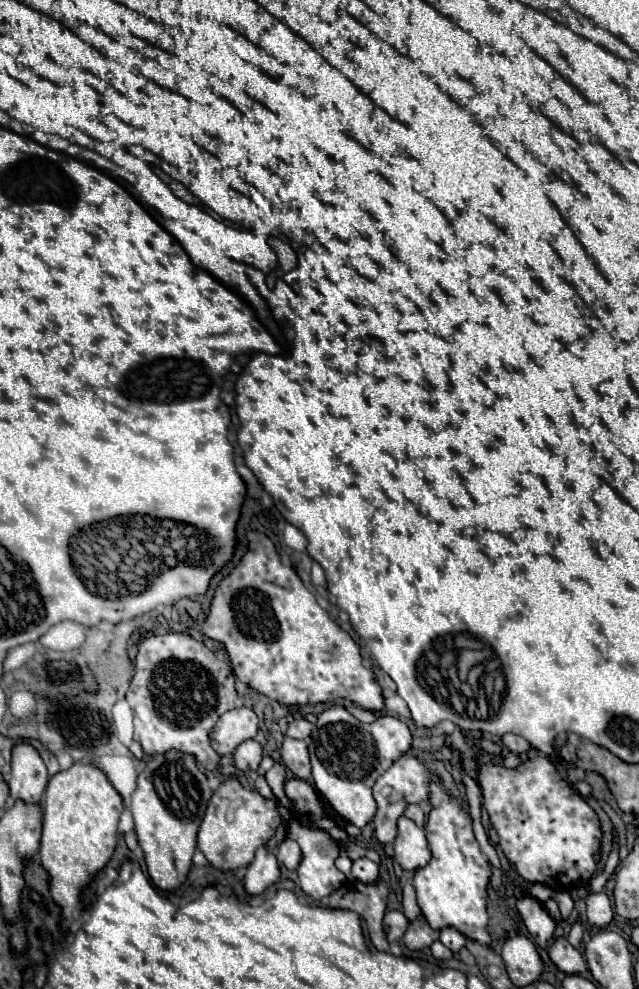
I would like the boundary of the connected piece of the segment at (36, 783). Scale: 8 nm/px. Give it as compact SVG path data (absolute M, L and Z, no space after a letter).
M14 744L10 764L10 796L14 800L20 798L26 802L40 802L48 784L48 772L38 750L30 744Z

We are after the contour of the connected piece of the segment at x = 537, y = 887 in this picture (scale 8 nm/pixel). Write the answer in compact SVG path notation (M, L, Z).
M532 884L532 886L530 886L530 894L532 894L536 900L546 902L546 900L550 898L550 894L552 894L552 888L546 886L546 884Z

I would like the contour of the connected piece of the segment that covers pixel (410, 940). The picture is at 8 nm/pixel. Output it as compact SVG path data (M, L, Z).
M418 916L414 922L410 922L410 926L408 926L402 942L410 950L422 950L422 948L430 946L434 940L438 940L438 936L440 936L440 932L432 930L424 916Z

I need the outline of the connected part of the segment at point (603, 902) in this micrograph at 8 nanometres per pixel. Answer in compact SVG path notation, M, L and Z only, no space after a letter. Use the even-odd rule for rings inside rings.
M590 892L586 898L586 914L588 914L588 922L596 928L606 926L612 920L612 906L610 900L604 892Z

